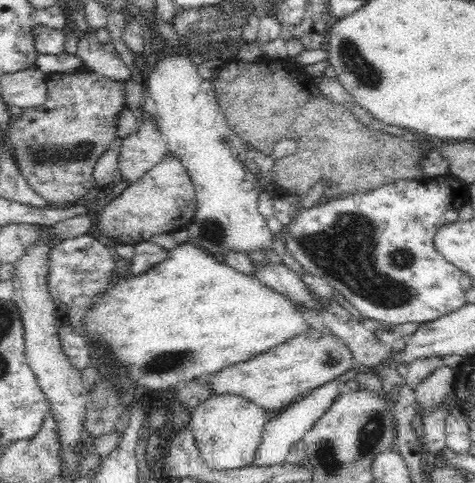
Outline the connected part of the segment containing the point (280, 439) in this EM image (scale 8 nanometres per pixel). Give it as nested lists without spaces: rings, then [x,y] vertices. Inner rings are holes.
[[[339,377],[332,379],[329,383],[318,387],[316,390],[310,392],[308,397],[302,398],[301,401],[293,402],[284,410],[272,414],[273,418],[266,421],[264,429],[262,429],[262,443],[256,451],[256,459],[248,466],[266,467],[280,462],[284,462],[286,456],[290,453],[290,448],[293,443],[303,439],[306,432],[329,410],[333,399],[338,398],[346,391],[346,383],[340,380]]]

